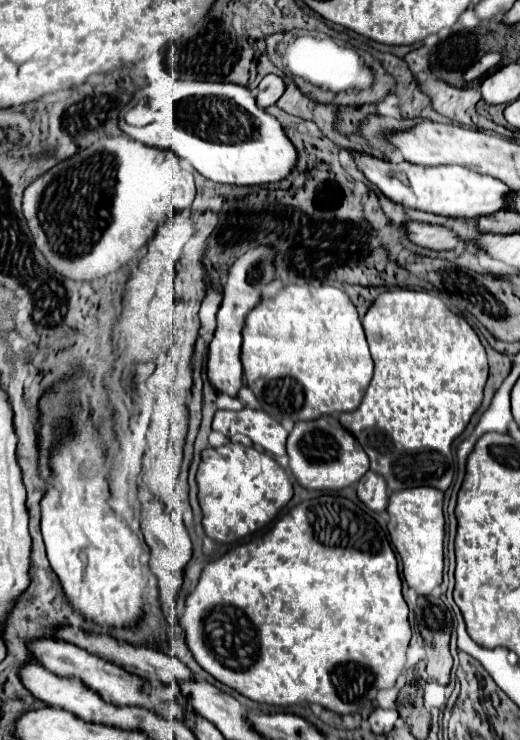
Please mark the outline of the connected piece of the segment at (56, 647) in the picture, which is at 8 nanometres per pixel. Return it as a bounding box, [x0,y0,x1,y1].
[36,644,196,724]

